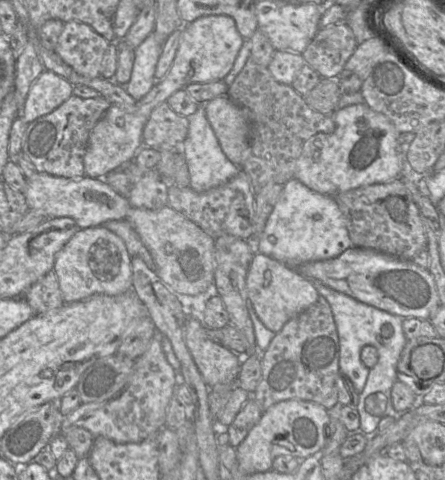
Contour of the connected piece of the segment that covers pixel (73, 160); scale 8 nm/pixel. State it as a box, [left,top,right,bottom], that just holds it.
[22,94,110,179]

